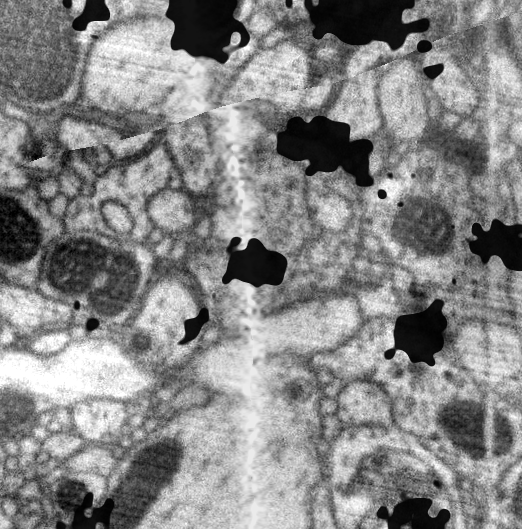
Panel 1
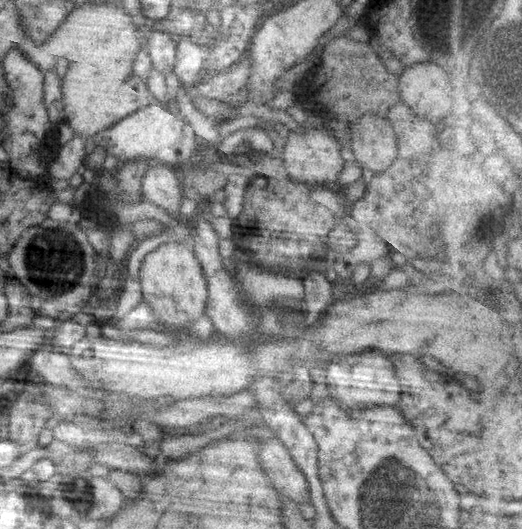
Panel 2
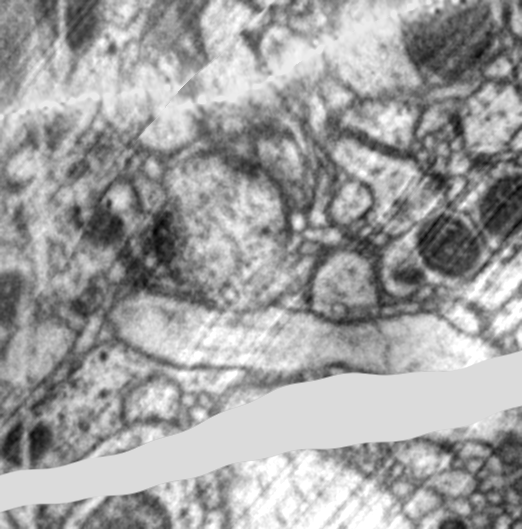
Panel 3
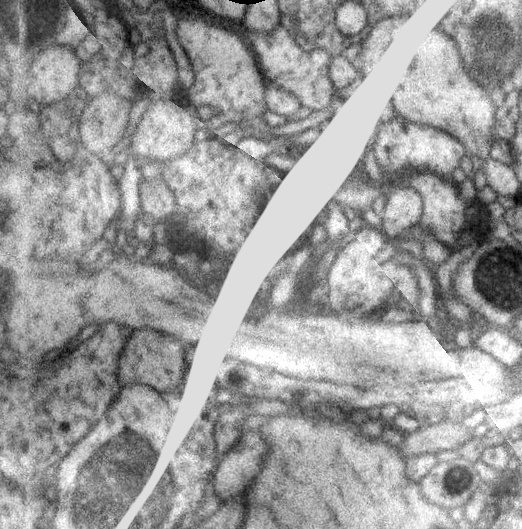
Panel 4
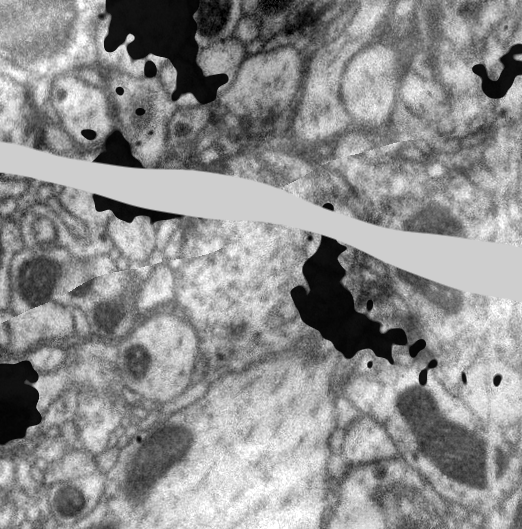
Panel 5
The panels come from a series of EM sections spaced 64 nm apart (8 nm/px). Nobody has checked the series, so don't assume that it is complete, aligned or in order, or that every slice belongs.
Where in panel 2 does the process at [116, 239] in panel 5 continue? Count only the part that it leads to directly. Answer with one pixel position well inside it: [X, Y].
[162, 184]

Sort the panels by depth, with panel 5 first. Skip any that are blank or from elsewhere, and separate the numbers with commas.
5, 1, 3, 4, 2

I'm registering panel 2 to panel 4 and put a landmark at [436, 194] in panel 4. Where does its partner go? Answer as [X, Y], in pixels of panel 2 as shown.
[129, 178]

